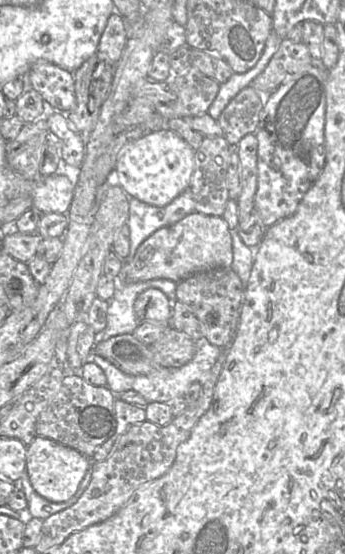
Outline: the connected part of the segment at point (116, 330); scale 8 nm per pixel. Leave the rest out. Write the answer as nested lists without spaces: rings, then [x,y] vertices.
[[[120,275],[117,278],[117,288],[114,295],[109,301],[108,313],[107,313],[107,325],[104,330],[96,334],[96,342],[105,341],[111,337],[132,333],[141,323],[137,318],[134,311],[134,303],[140,293],[149,288],[158,288],[166,294],[171,301],[176,300],[176,287],[177,283],[169,279],[152,279],[143,282],[128,283],[125,282],[123,276]]]

